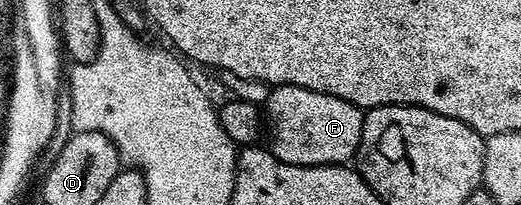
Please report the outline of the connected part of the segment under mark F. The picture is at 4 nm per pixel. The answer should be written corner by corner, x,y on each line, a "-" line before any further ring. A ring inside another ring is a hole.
278,86
269,89
268,100
266,103
266,134
272,137
272,143
270,143
270,149
272,155
278,160
283,162
289,162
295,166
335,166
337,164
344,164
349,161
348,157
355,155
360,148
360,137
362,136
362,124
364,123
365,111
361,107
350,104
346,100
342,100
338,96
330,96
329,94
323,94
317,90
311,90
310,88
302,88
301,86

